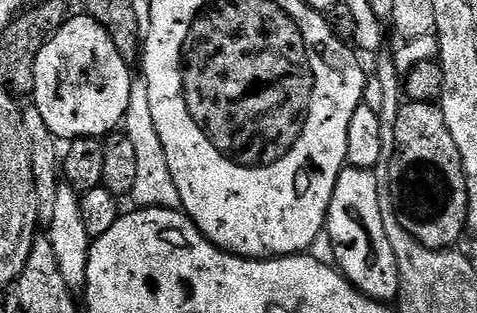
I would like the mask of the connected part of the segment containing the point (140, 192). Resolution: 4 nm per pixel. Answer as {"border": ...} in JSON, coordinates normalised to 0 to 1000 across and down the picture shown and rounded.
{"border":[[[277,265],[266,367],[258,377],[256,406],[270,454],[279,454],[279,482],[287,492],[287,569],[279,569],[279,607],[270,617],[270,639],[283,649],[277,655],[285,668],[382,668],[371,581],[363,581],[363,556],[354,556],[354,505],[346,505],[346,466],[338,466],[338,441],[329,441],[329,403],[321,403],[321,358],[312,351],[312,288],[306,265]]]}

